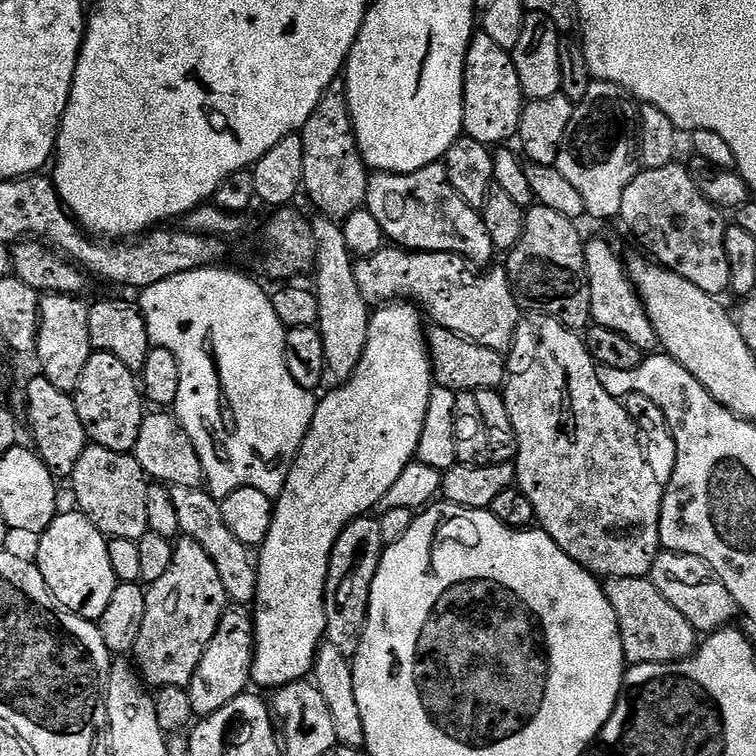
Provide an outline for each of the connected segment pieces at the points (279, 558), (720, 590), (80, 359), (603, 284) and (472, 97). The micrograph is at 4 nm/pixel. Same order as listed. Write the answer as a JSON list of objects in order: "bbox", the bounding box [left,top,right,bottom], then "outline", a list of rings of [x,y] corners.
[{"bbox":[252,302,434,690],"outline":[[[389,302],[377,307],[372,312],[362,362],[358,362],[351,378],[336,387],[340,388],[319,397],[310,430],[306,430],[306,438],[302,438],[302,446],[288,471],[286,486],[275,497],[270,534],[266,534],[264,543],[258,548],[252,684],[261,684],[269,690],[303,680],[313,671],[320,645],[326,640],[324,595],[334,542],[338,542],[348,523],[359,516],[369,515],[373,511],[371,508],[379,505],[382,494],[394,486],[402,470],[416,459],[422,422],[426,422],[426,406],[434,387],[432,364],[428,361],[426,324],[420,309],[411,302]]]},{"bbox":[650,551,738,634],"outline":[[[661,551],[654,562],[650,577],[654,586],[662,590],[662,598],[670,602],[682,613],[682,618],[696,628],[697,633],[711,634],[721,628],[729,627],[738,616],[738,609],[730,590],[721,580],[713,578],[712,567],[693,556],[683,556],[677,552]]]},{"bbox":[34,292,93,393],"outline":[[[57,292],[41,295],[40,329],[34,360],[40,363],[39,375],[45,376],[58,390],[75,393],[82,369],[90,362],[93,346],[90,342],[89,305],[83,304],[80,296],[63,296]]]},{"bbox":[584,239,657,354],"outline":[[[589,239],[584,245],[586,254],[586,270],[590,282],[590,306],[592,307],[592,319],[606,330],[618,330],[618,334],[630,338],[634,346],[638,346],[641,352],[652,354],[657,351],[654,326],[650,326],[650,318],[644,309],[644,303],[640,301],[640,294],[632,285],[632,278],[628,274],[625,261],[620,261],[620,256],[604,240]]]},{"bbox":[463,30,526,146],"outline":[[[483,30],[472,37],[464,63],[464,130],[463,135],[489,146],[500,146],[520,130],[526,97],[511,51],[493,42]]]}]

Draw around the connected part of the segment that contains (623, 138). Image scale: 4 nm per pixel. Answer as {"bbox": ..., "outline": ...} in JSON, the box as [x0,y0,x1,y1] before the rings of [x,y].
{"bbox":[554,82,638,217],"outline":[[[592,82],[586,96],[573,107],[554,166],[582,194],[589,217],[619,217],[622,194],[638,171],[638,104],[634,97],[614,82]]]}

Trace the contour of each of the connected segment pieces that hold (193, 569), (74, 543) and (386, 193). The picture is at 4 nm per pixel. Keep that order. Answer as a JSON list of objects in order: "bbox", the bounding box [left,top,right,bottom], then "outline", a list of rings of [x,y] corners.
[{"bbox":[134,535,229,689],"outline":[[[181,535],[174,544],[174,559],[166,574],[158,578],[158,582],[146,588],[146,618],[142,618],[142,634],[138,634],[138,642],[134,649],[134,664],[145,685],[153,689],[166,686],[187,688],[190,678],[194,678],[194,670],[198,670],[198,662],[202,662],[202,654],[206,654],[206,646],[210,646],[210,638],[214,638],[214,630],[218,630],[218,622],[229,606],[226,586],[222,586],[222,578],[218,569],[210,559],[210,554],[198,546],[198,542],[189,536]]]},{"bbox":[34,510,118,622],"outline":[[[78,510],[71,511],[61,511],[54,518],[54,522],[50,522],[47,530],[39,533],[40,545],[36,548],[34,563],[42,574],[50,594],[64,607],[65,612],[81,616],[83,620],[99,622],[106,606],[110,606],[110,598],[114,595],[118,583],[114,570],[110,567],[109,537],[103,536],[94,526],[94,522],[90,522]]]},{"bbox":[364,163,494,266],"outline":[[[443,163],[413,172],[373,171],[368,177],[364,202],[367,212],[382,226],[393,245],[409,252],[453,252],[473,266],[493,263],[494,249],[483,215],[458,198],[458,190],[450,186]]]}]

